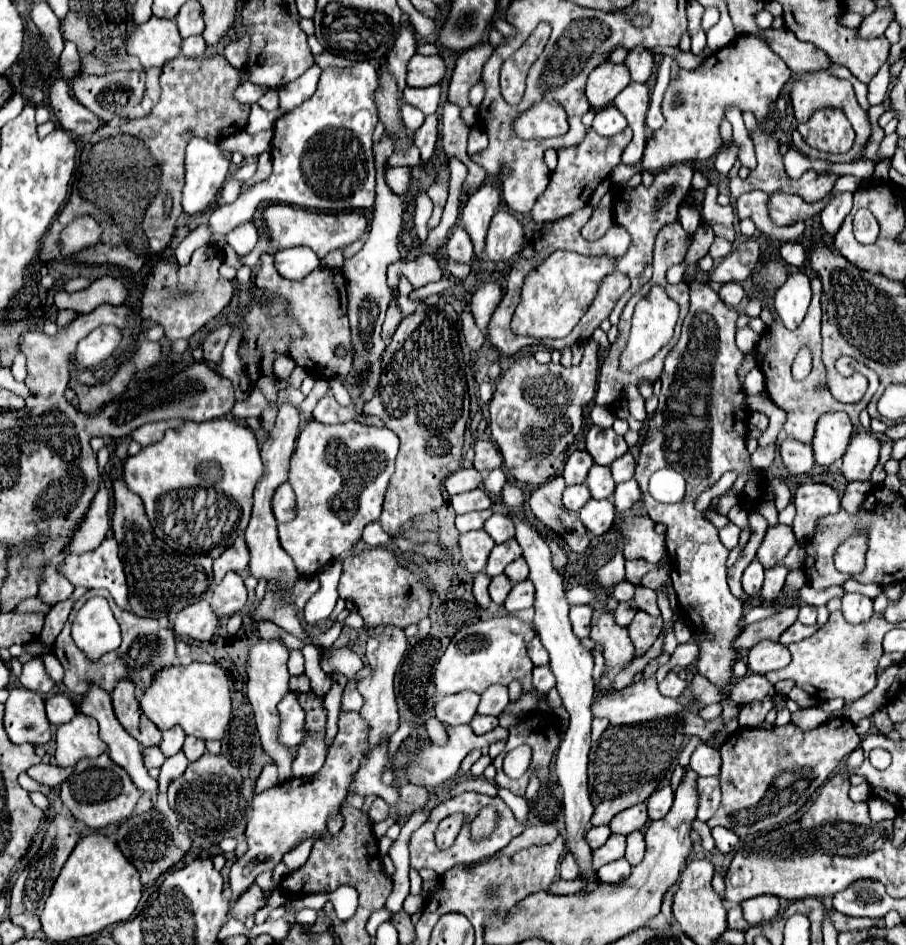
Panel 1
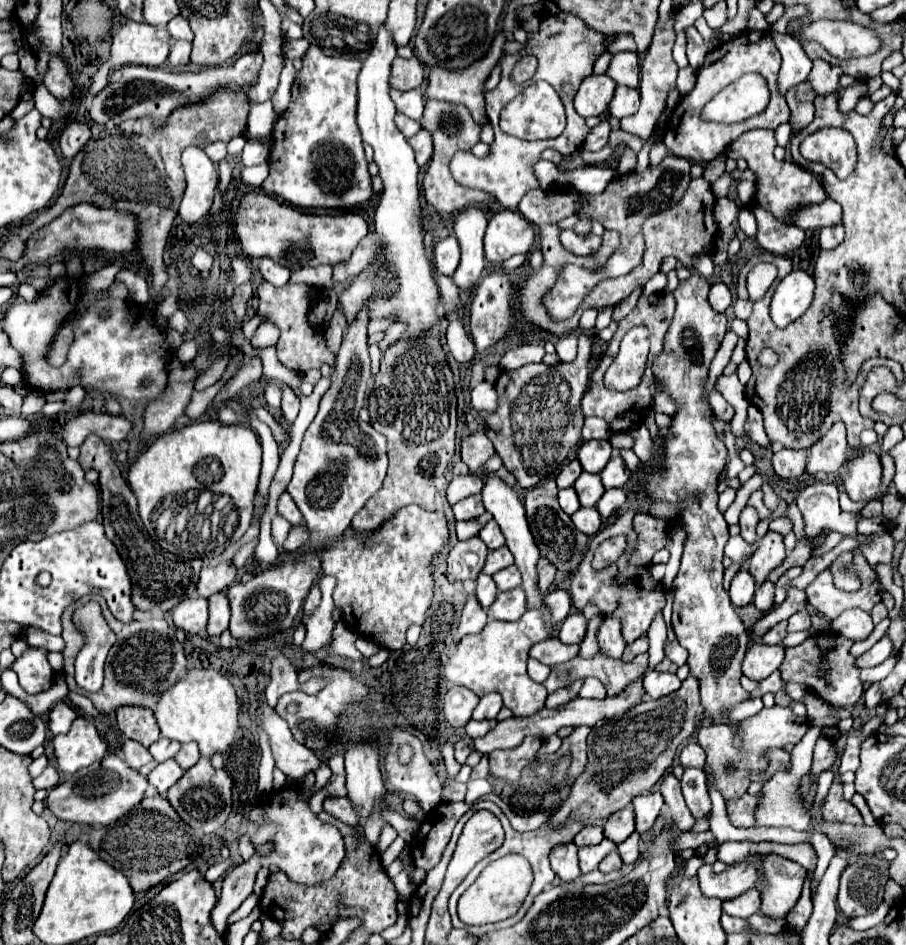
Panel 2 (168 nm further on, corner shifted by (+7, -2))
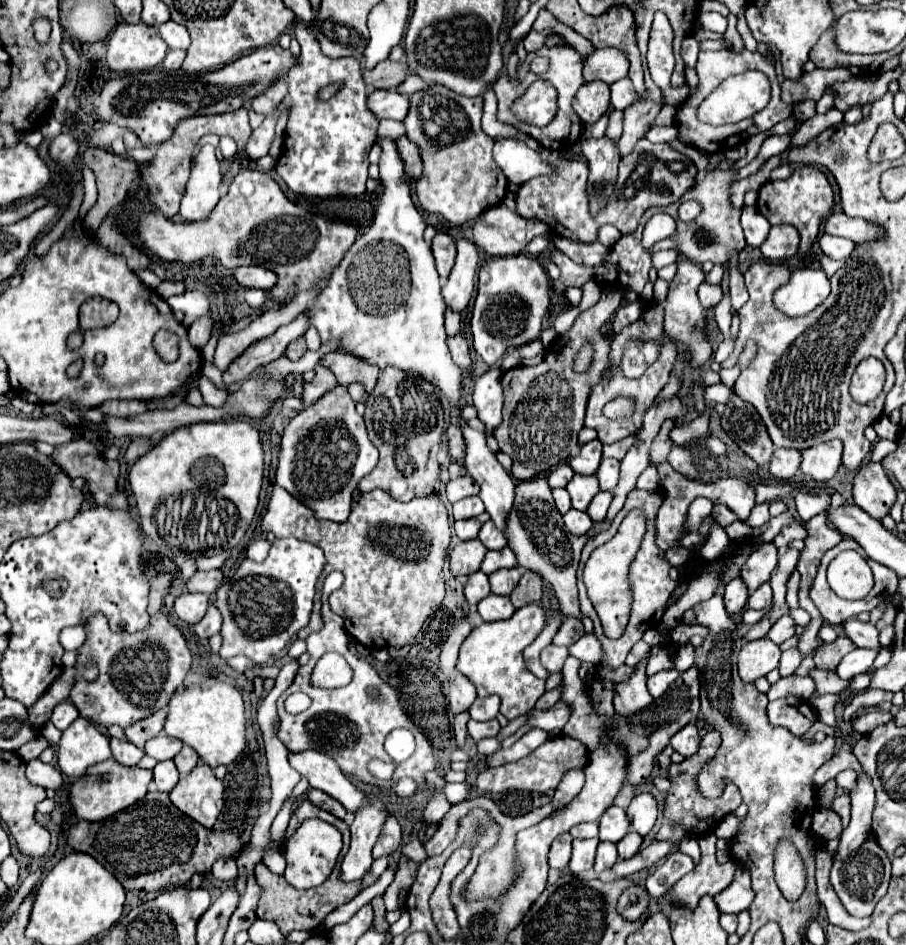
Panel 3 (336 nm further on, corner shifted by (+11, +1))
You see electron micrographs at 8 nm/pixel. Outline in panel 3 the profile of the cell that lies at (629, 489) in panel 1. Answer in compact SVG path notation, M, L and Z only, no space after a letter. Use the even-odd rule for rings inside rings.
M600 491L600 493L592 499L592 503L590 503L590 507L588 507L588 515L592 517L592 521L604 521L604 519L606 519L610 501L612 501L612 493L608 493L608 491Z

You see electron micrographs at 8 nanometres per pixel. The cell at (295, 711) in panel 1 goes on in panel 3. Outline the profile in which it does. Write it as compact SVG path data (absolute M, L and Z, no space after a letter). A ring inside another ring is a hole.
M332 571L326 581L324 581L324 589L322 589L322 621L324 621L324 627L316 633L310 633L308 639L306 639L306 645L308 645L308 663L302 665L296 673L296 679L294 683L280 695L278 699L278 715L280 715L280 741L290 749L290 751L304 751L304 749L314 749L318 753L324 753L328 757L332 757L340 769L344 773L352 773L356 775L358 779L362 779L364 783L370 783L370 785L376 785L376 787L384 787L384 789L392 789L400 779L404 777L410 777L416 781L418 785L418 791L426 791L426 773L428 771L434 771L436 769L436 761L434 761L434 755L432 755L432 747L428 743L428 739L424 737L424 733L408 719L408 715L402 711L400 707L400 701L398 701L398 693L396 689L392 689L388 683L384 683L378 673L372 669L370 663L366 663L364 659L356 657L354 653L350 653L350 657L346 653L340 653L340 651L350 651L348 649L348 633L344 631L344 619L334 615L328 607L328 595L336 589L340 589L344 577L342 573L338 571ZM328 651L336 651L340 653L342 657L346 657L348 665L352 667L354 671L354 677L350 681L350 685L346 687L340 687L340 689L316 689L316 687L310 687L310 673L316 665L316 661L328 653ZM374 685L378 689L378 695L372 697L368 693L368 687ZM294 691L302 691L306 693L310 699L312 699L312 705L316 705L316 715L310 715L308 709L302 711L304 717L284 717L284 699L294 693ZM346 711L350 711L350 717L344 715ZM396 727L406 727L414 733L416 737L416 751L412 753L412 757L408 761L404 761L402 765L396 765L394 769L394 775L390 781L384 781L384 779L378 779L374 777L370 771L368 771L368 761L370 759L382 759L382 761L390 761L388 753L384 751L384 737L396 729Z

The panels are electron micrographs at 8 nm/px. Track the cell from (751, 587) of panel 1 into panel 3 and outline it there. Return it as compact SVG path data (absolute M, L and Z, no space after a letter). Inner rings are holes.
M736 577L734 581L728 581L724 587L724 603L728 613L740 613L746 607L748 601L748 589L742 581L742 577Z

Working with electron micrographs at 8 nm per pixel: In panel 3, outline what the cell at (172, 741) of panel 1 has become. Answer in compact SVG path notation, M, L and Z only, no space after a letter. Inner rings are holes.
M160 733L158 737L154 737L154 739L150 739L146 743L144 751L146 751L146 755L154 757L156 761L166 761L166 759L172 759L182 749L182 745L184 745L182 741Z

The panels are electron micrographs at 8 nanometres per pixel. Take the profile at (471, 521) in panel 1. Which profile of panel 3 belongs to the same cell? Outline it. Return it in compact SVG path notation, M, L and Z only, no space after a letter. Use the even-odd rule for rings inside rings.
M482 513L482 515L472 517L472 519L456 521L456 523L454 523L454 529L456 529L458 539L474 539L474 537L478 537L480 527L482 527L488 519L490 519L490 515L488 515L488 513Z

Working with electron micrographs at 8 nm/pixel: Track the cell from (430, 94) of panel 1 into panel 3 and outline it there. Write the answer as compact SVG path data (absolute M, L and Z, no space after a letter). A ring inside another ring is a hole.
M376 89L368 95L368 107L378 119L396 119L404 121L410 105L408 95L398 93L396 89Z

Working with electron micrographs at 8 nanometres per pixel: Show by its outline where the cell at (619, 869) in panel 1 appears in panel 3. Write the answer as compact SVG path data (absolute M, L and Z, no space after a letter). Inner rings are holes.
M600 843L598 845L598 851L596 851L596 863L594 863L594 869L600 873L600 871L606 871L610 869L618 859L618 853L616 853L616 845L614 843Z

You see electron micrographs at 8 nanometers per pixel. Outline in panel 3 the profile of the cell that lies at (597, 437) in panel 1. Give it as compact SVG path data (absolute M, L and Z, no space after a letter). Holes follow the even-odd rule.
M598 439L584 443L576 457L570 459L570 467L580 475L594 475L602 461L602 443Z

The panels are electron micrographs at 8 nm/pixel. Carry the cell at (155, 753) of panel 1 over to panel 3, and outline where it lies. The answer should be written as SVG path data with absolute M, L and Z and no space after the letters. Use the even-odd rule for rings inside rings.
M110 739L110 749L112 749L112 757L122 765L138 765L138 761L144 757L142 749L122 739Z

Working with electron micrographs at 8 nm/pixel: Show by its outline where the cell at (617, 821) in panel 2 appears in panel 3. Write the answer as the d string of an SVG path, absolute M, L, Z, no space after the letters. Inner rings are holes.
M610 807L600 817L600 841L618 843L628 831L630 831L630 821L622 807Z

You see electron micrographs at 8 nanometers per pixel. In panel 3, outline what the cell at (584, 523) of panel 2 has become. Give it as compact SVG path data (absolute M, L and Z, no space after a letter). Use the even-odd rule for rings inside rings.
M570 509L566 515L564 515L564 523L566 527L570 529L570 533L574 535L584 535L590 531L592 527L592 519L586 511L576 511L576 509Z

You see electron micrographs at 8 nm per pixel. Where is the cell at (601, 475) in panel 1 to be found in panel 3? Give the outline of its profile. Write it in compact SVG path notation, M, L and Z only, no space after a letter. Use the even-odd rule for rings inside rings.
M574 475L570 485L566 485L566 491L570 493L572 507L578 511L586 511L594 495L600 491L598 477L596 475Z

